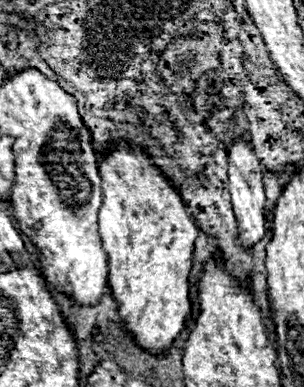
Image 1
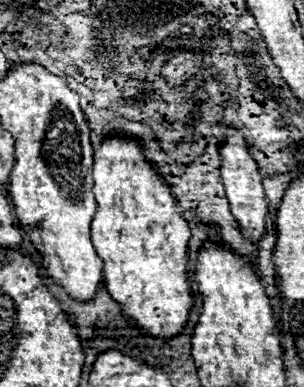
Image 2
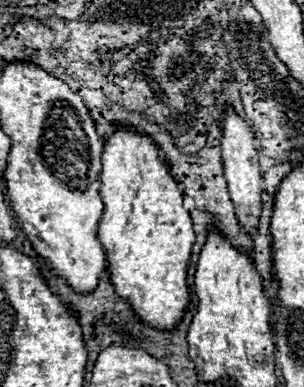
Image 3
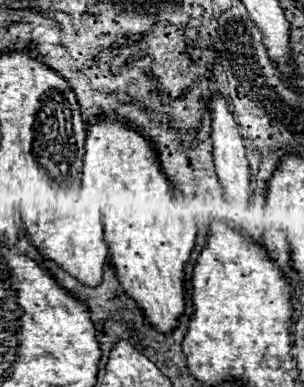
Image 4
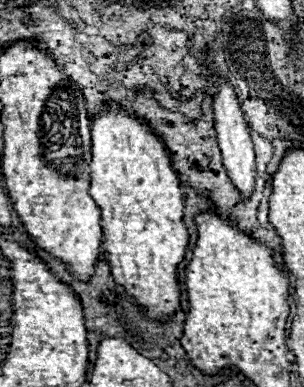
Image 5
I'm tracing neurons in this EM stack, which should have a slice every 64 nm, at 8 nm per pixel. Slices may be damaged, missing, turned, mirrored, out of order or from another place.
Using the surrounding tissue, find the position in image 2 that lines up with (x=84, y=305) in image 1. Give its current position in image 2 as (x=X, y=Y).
(x=82, y=306)

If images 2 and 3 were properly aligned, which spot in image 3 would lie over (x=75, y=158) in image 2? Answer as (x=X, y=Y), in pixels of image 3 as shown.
(x=82, y=161)

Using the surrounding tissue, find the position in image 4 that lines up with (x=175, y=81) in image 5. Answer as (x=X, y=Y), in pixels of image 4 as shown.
(x=170, y=77)

